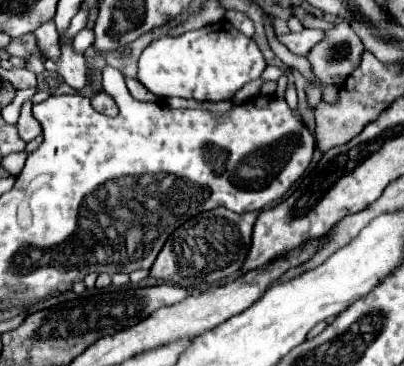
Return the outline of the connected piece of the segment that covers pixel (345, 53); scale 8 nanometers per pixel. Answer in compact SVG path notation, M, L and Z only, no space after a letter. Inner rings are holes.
M349 21L337 24L325 31L325 35L325 41L309 51L309 61L321 81L335 85L337 77L349 77L359 67L363 45Z

